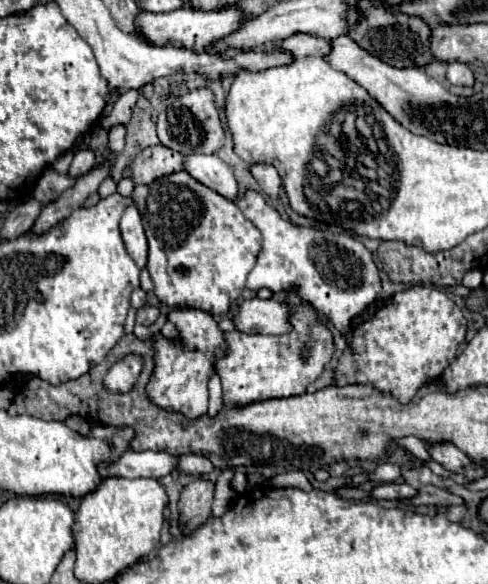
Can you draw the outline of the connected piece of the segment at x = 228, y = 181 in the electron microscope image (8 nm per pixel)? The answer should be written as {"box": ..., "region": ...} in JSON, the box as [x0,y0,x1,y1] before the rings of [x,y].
{"box":[184,155,238,201],"region":[[[184,155],[184,171],[198,179],[198,183],[214,189],[226,199],[236,201],[238,185],[232,169],[216,155]]]}

